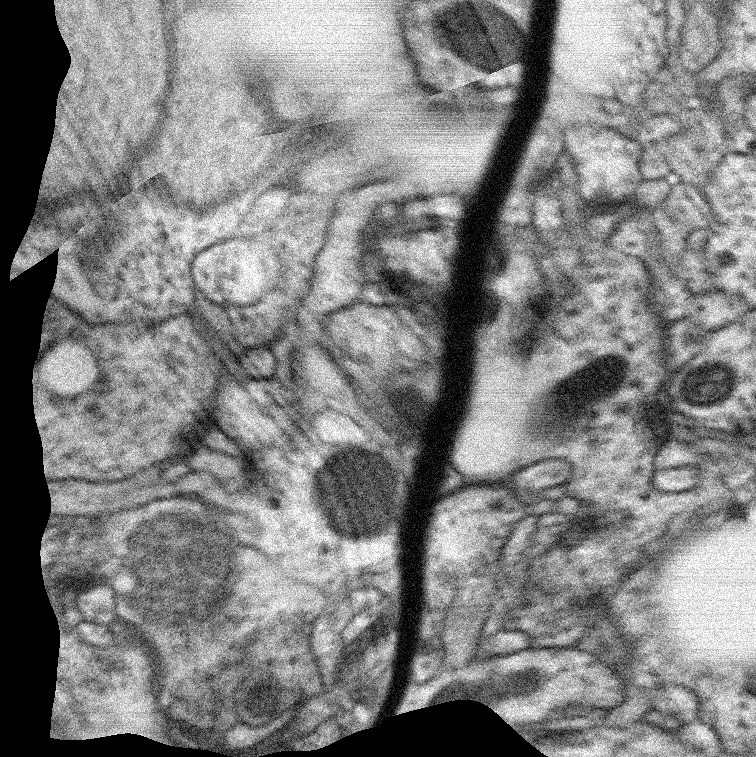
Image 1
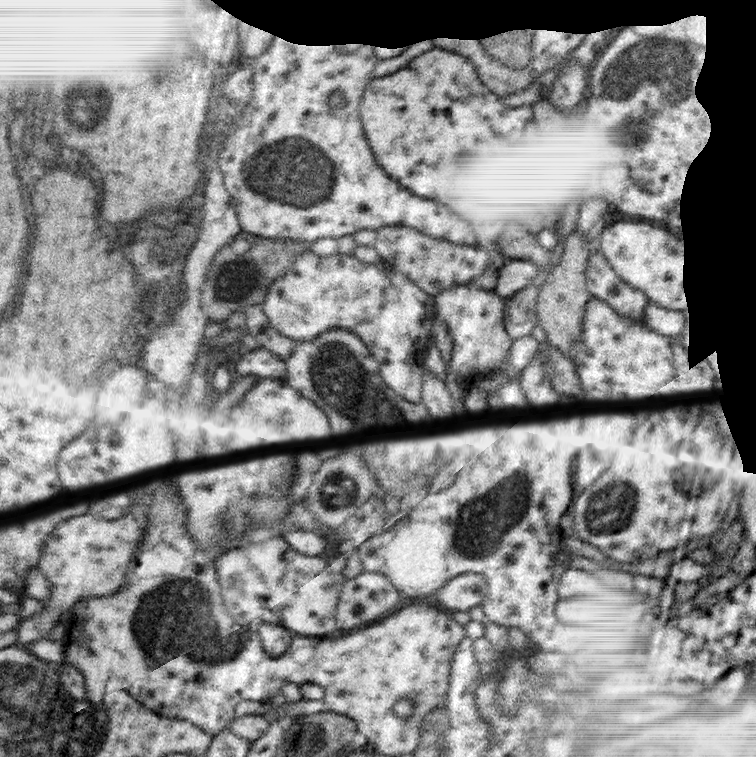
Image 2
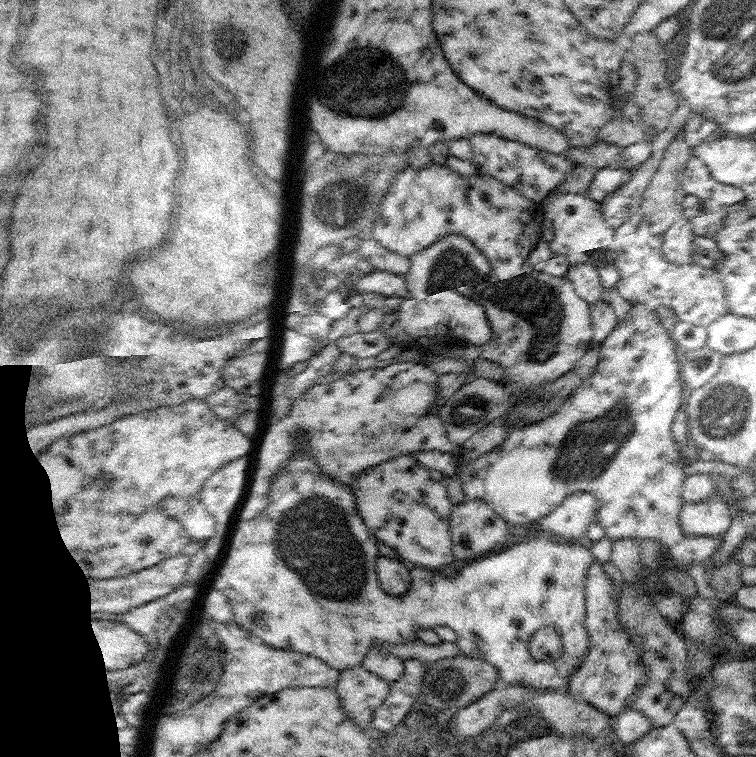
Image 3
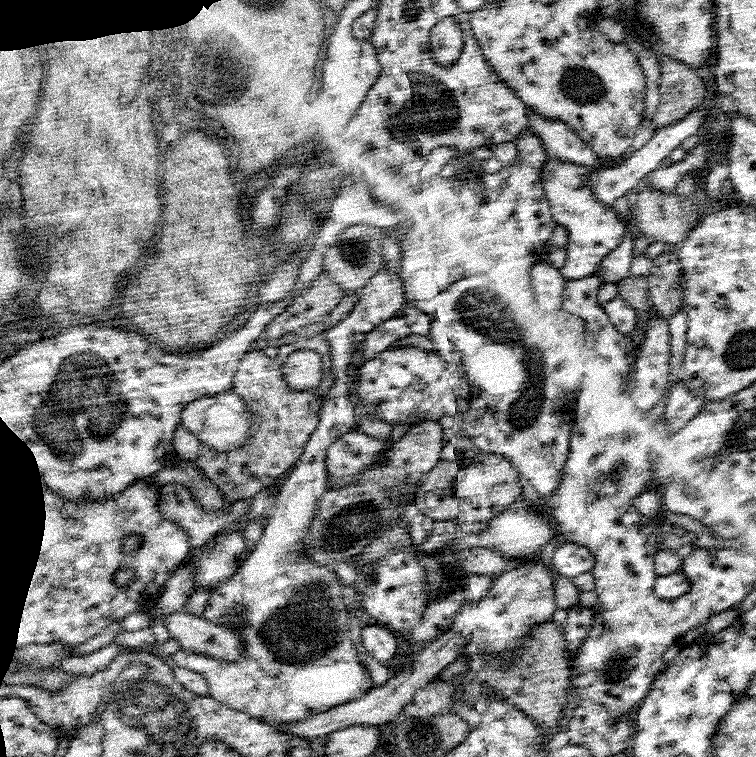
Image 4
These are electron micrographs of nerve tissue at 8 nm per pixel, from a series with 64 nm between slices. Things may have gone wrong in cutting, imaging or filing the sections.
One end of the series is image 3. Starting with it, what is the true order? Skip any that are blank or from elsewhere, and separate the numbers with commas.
3, 2, 1, 4

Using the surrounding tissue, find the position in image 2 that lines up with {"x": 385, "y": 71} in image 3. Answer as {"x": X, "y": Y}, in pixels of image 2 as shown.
{"x": 313, "y": 162}

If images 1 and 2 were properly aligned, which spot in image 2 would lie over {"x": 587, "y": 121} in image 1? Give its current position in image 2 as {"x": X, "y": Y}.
{"x": 452, "y": 276}

